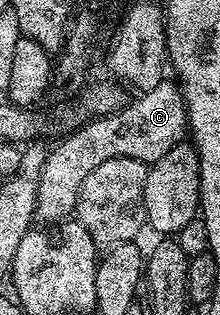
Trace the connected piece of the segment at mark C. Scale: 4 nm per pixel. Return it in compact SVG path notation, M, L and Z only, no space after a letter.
M165 78L158 86L139 93L137 97L110 115L85 121L78 128L73 129L60 144L49 149L46 162L43 163L39 174L38 194L36 195L36 217L41 223L54 226L67 221L75 213L82 182L86 180L91 170L96 170L103 162L108 162L110 158L130 157L151 164L185 139L188 132L188 110L185 106L184 95L175 81Z

